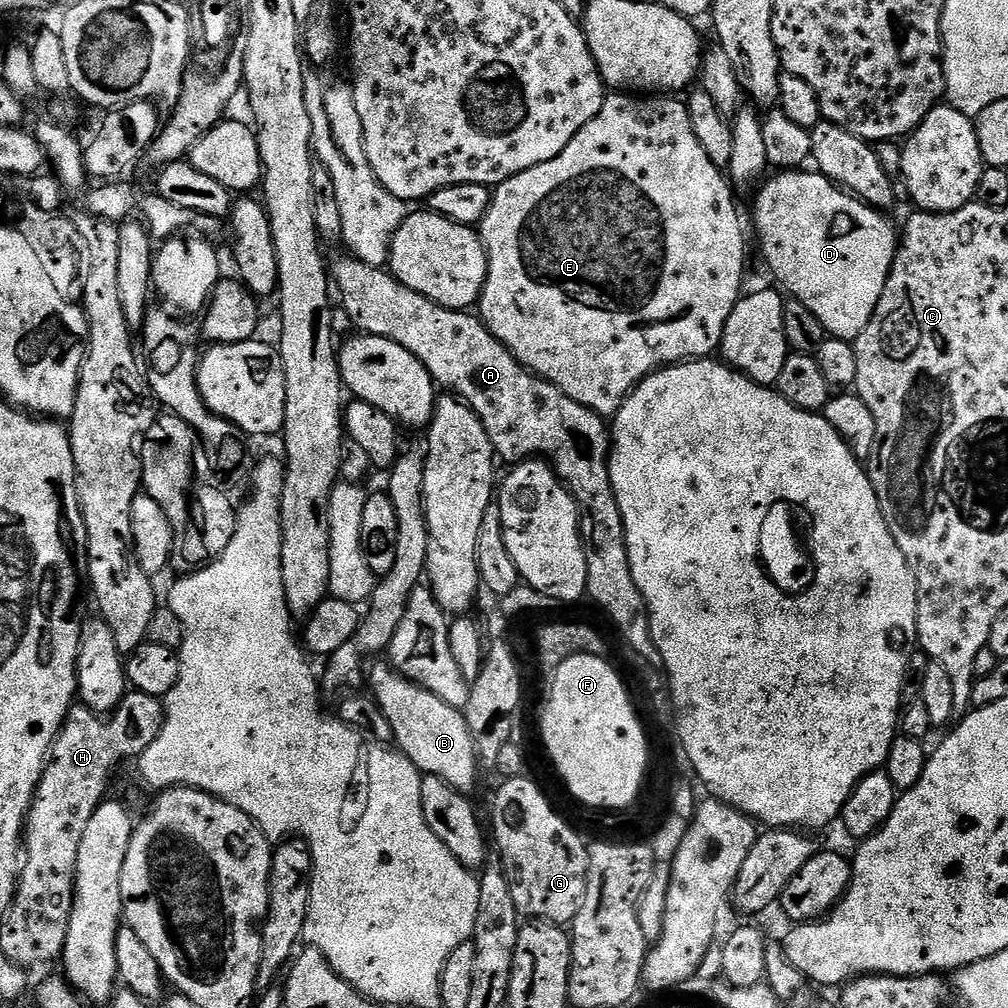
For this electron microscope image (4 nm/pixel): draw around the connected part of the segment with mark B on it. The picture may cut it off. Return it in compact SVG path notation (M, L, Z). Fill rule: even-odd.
M391 663L371 665L366 676L367 687L379 704L390 730L394 730L394 744L404 757L424 776L437 776L460 792L471 793L476 784L478 761L476 747L464 720L463 711L451 708L445 700L430 694L425 688L401 676Z

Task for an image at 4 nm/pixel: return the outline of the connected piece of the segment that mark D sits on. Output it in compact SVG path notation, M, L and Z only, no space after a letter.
M793 170L791 172L780 172L771 180L765 179L759 185L756 196L756 236L760 239L760 244L764 247L764 260L768 263L768 268L774 275L780 279L779 287L791 299L802 302L802 306L806 306L813 312L814 318L818 318L818 322L822 322L825 333L829 337L838 340L847 340L854 342L862 334L862 330L866 330L866 326L870 322L870 318L874 314L874 310L878 306L878 302L882 298L882 290L888 281L888 275L892 269L892 263L896 257L898 247L898 228L887 220L885 213L879 208L872 208L863 200L847 193L843 188L832 183L826 177L820 175L819 171L811 170Z

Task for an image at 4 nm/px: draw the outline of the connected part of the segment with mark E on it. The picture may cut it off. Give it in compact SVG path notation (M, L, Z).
M636 94L609 95L605 99L599 114L590 122L586 122L586 126L582 126L582 130L578 130L578 134L574 134L574 138L568 143L566 150L562 150L562 154L558 154L558 158L550 158L550 162L542 162L530 170L522 170L522 174L512 176L506 182L495 185L492 194L492 205L488 207L488 212L484 216L483 222L478 226L480 239L484 241L484 247L488 250L488 277L484 283L484 292L478 301L478 315L485 326L494 334L494 338L501 340L515 354L516 361L524 365L528 371L536 373L544 380L549 380L552 384L556 384L570 398L574 398L574 402L594 410L599 416L605 418L615 417L616 412L623 406L624 399L627 398L628 393L641 380L645 380L647 376L651 376L654 372L659 372L661 368L684 361L711 357L719 349L720 339L726 330L726 318L730 318L734 306L740 300L742 295L740 287L744 284L744 228L740 225L740 212L736 209L735 198L737 199L734 195L734 189L726 179L725 173L721 169L716 168L714 162L710 162L710 158L706 158L706 150L702 150L702 145L698 143L698 138L694 138L688 105L683 99L669 98L664 94L656 94L651 98L641 98Z

